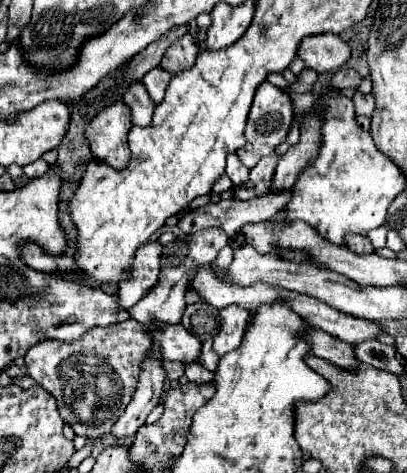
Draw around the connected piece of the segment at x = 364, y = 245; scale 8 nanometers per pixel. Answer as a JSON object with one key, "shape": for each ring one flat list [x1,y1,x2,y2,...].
{"shape":[[347,233,347,235,345,235,345,245,347,245,353,253,373,253,373,245,371,245,369,237,363,237,363,235]]}

